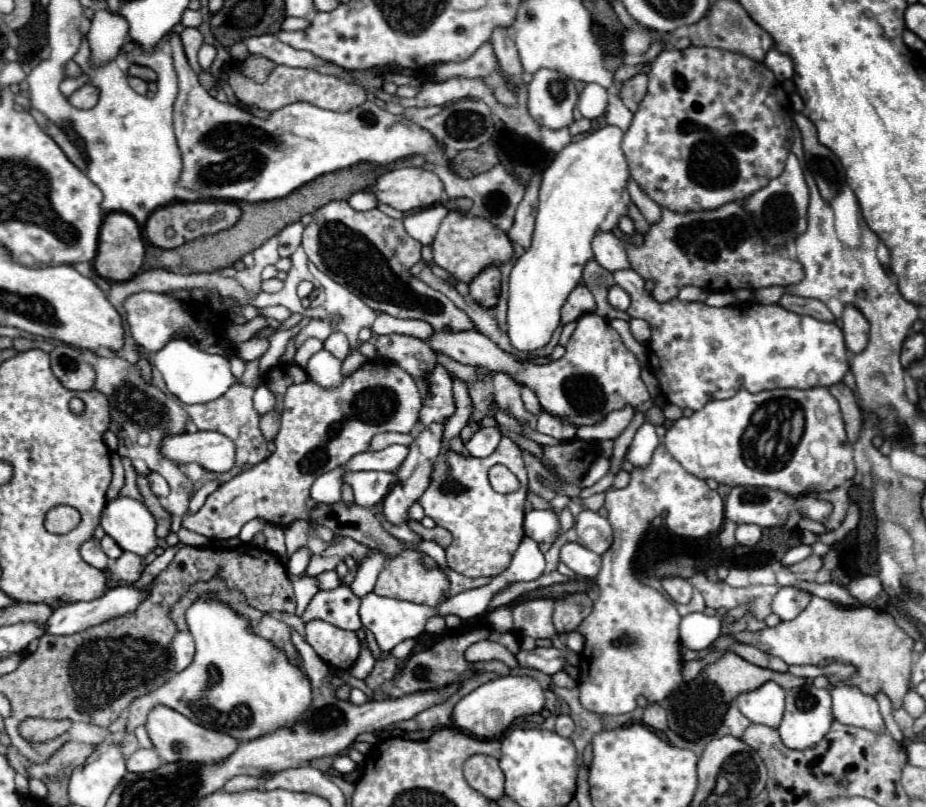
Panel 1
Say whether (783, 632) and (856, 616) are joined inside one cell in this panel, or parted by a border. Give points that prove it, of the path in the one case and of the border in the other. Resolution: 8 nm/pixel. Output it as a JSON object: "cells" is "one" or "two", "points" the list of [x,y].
{"cells":"one","points":[[794,642],[810,647]]}

